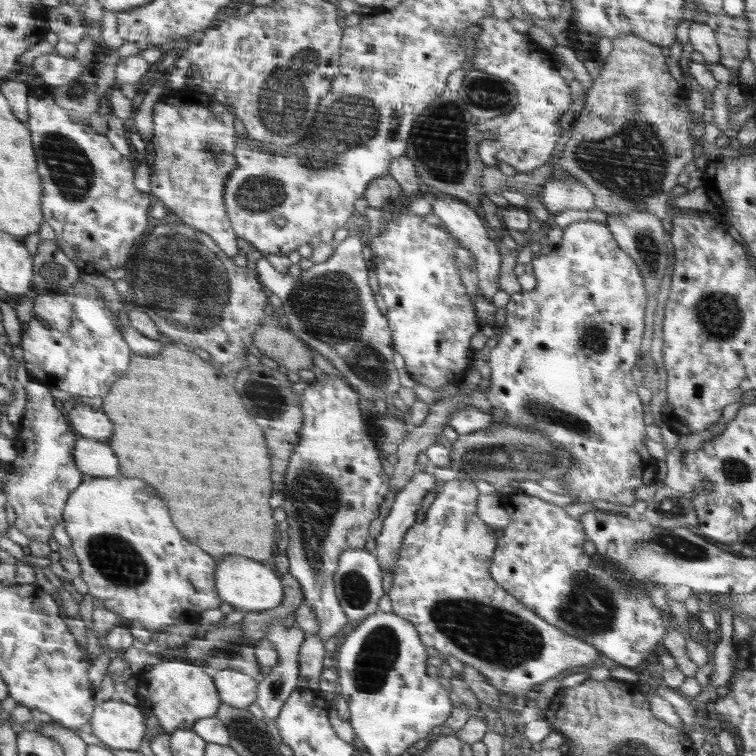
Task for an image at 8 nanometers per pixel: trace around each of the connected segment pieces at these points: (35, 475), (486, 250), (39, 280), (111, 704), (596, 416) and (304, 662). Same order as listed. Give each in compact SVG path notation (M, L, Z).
M30 380L27 384L27 411L25 412L19 436L15 447L19 450L18 459L12 462L5 488L7 502L12 505L17 514L17 528L30 540L45 542L47 545L54 539L54 530L58 524L66 525L64 514L70 498L85 481L83 470L75 459L75 450L79 444L80 435L73 427L68 413L56 406L56 398L52 394L51 385L42 381Z
M442 193L440 196L436 194L432 202L433 213L442 220L442 228L447 231L458 242L460 246L469 252L472 252L474 256L474 273L478 276L477 288L480 288L480 294L486 298L486 300L492 300L492 296L500 290L498 284L498 273L500 272L500 263L502 262L504 250L501 249L499 243L489 240L488 230L482 223L480 216L476 214L472 207L468 208L466 204L460 202L460 200L454 197L447 196Z
M56 240L39 244L35 265L34 291L40 295L71 293L83 274Z
M119 697L104 701L96 707L90 724L95 736L114 750L138 750L144 738L141 705L128 704Z
M592 219L588 221L579 221L571 223L565 230L564 236L560 244L554 248L549 254L534 255L531 258L533 264L533 274L537 278L537 285L534 290L522 291L518 290L510 294L510 301L506 305L507 310L506 321L500 326L502 331L501 338L497 345L490 349L489 366L491 376L489 377L489 388L486 390L486 398L490 400L493 408L504 410L506 421L513 426L530 431L539 432L540 436L547 439L556 449L565 450L571 457L573 464L568 471L559 478L560 484L564 489L564 495L574 498L573 504L593 504L597 501L606 501L615 504L617 507L636 507L636 498L634 492L640 486L652 484L654 476L656 476L656 462L650 452L646 450L646 426L642 420L642 404L640 398L636 394L636 386L634 380L630 376L630 370L634 368L634 364L638 362L638 354L640 346L642 346L642 336L644 336L644 310L646 310L646 287L644 287L644 278L640 274L640 268L634 262L631 255L626 253L619 246L616 239L608 231L605 224L596 222Z
M318 635L307 636L300 644L298 654L298 687L318 690L322 672L322 665L326 655L324 641Z

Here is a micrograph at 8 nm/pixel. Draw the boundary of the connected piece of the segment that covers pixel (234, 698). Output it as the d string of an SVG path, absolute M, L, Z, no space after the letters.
M227 668L216 672L214 678L223 703L244 709L254 702L257 680L250 678L248 674Z

